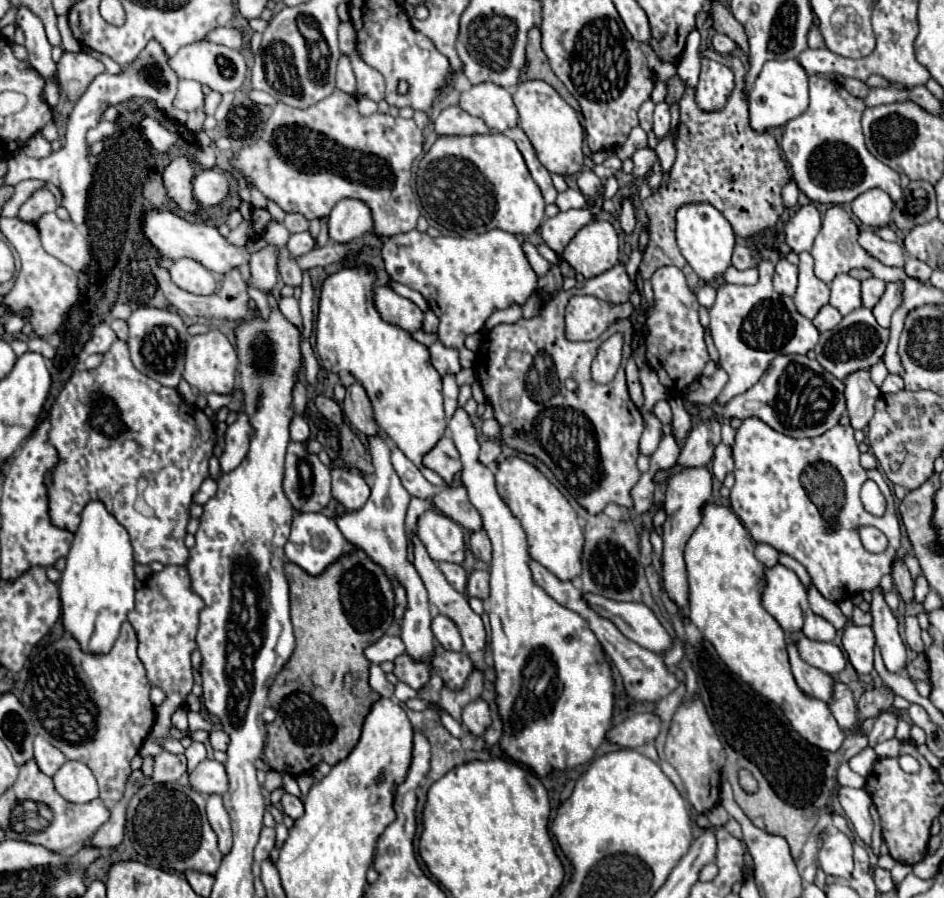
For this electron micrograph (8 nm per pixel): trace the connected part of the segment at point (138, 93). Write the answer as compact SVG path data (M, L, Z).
M150 40L146 44L146 48L136 56L136 60L132 60L126 66L122 66L122 72L120 74L102 72L102 74L98 74L92 80L92 84L86 88L86 92L80 96L80 100L76 102L74 110L68 116L66 144L58 152L52 152L48 158L42 158L42 160L30 158L22 150L14 152L8 158L6 184L8 186L16 186L18 182L30 180L30 178L48 180L48 182L56 184L60 188L60 192L62 192L62 206L70 212L72 222L74 224L82 224L84 218L86 218L88 188L92 184L92 164L88 162L88 156L86 156L86 132L90 128L94 128L102 120L104 110L112 102L130 102L130 100L136 100L136 98L154 100L156 106L158 106L158 110L162 110L164 114L168 114L178 124L184 124L188 114L182 112L182 110L178 110L178 108L174 108L174 104L172 104L172 100L176 96L176 90L178 90L178 76L170 68L168 56L166 56L164 48L156 40Z

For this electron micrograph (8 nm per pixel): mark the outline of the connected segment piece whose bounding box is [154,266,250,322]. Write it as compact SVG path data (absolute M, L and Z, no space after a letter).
M160 266L154 268L154 276L156 276L158 286L162 288L164 296L168 298L168 302L170 302L174 308L186 312L188 316L202 316L202 318L218 318L218 320L242 322L242 320L248 316L248 312L250 312L250 296L248 296L248 288L246 288L246 282L242 280L242 276L240 276L238 270L228 272L228 274L224 276L222 288L220 288L218 292L210 294L210 296L196 296L196 294L190 294L190 292L178 288L178 286L170 280L168 270L164 270L164 268L160 268Z

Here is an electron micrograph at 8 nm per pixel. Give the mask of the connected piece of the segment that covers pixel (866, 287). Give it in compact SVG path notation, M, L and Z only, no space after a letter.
M868 278L862 282L862 302L866 308L876 306L876 302L880 300L880 296L886 290L886 282L878 280L878 278Z

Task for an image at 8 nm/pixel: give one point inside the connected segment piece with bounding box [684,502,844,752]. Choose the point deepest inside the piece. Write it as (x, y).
(726, 581)

